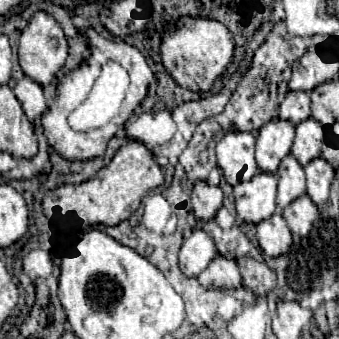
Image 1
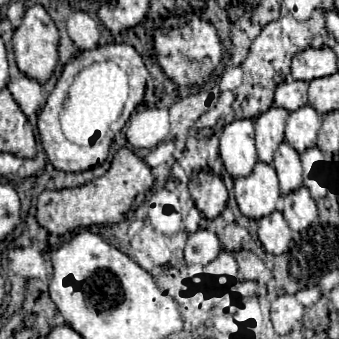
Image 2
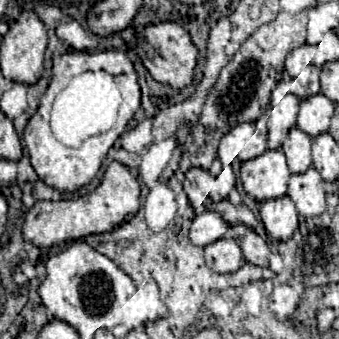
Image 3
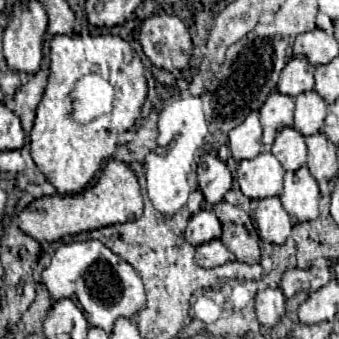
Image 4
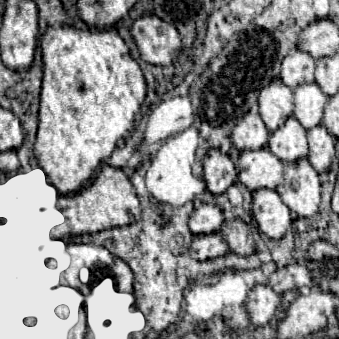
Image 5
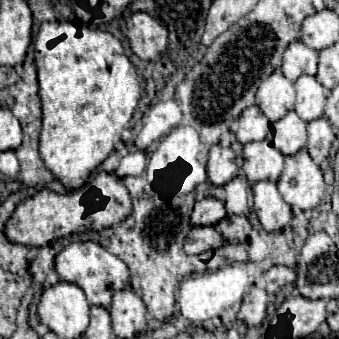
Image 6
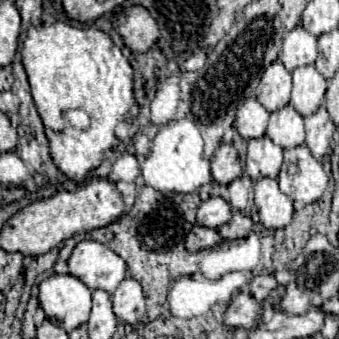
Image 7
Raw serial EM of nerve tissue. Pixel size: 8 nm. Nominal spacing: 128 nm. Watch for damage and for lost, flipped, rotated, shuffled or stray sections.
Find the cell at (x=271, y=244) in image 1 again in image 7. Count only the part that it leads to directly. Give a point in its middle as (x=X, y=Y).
(x=275, y=210)

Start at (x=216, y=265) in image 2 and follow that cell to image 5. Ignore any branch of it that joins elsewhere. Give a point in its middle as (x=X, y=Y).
(x=204, y=246)

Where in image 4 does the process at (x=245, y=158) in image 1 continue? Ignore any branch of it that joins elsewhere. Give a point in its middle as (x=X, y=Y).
(x=246, y=141)

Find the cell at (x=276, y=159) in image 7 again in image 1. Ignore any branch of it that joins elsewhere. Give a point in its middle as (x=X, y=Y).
(x=255, y=201)

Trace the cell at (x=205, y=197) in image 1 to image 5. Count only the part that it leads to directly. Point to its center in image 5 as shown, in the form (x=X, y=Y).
(x=220, y=172)

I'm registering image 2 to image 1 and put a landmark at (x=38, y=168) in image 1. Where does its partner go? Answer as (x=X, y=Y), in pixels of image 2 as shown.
(x=39, y=168)

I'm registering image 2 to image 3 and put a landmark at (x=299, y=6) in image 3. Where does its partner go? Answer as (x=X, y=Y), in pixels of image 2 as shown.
(x=307, y=2)

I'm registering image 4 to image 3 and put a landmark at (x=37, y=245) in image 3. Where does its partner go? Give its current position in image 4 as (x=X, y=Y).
(x=44, y=237)

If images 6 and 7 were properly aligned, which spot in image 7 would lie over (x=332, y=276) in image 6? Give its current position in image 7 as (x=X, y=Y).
(x=332, y=280)

